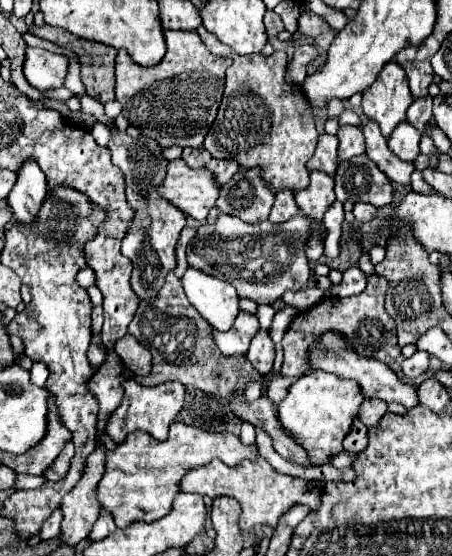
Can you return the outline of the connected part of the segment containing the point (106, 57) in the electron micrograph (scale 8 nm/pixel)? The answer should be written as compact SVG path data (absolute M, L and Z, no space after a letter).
M34 26L30 28L32 34L46 38L54 42L58 38L58 46L72 50L82 64L82 84L86 88L86 94L96 98L100 104L106 104L114 100L114 60L118 50L100 42L80 40L78 36L64 32L60 28L52 26Z

